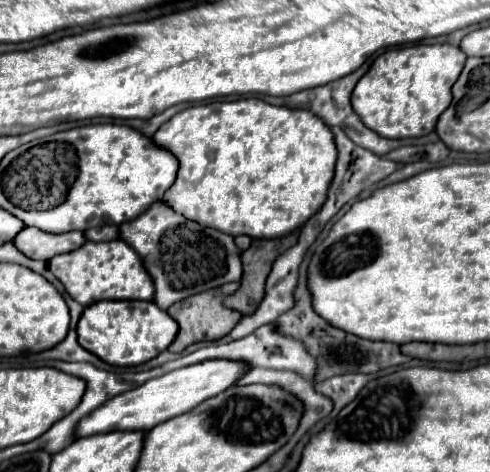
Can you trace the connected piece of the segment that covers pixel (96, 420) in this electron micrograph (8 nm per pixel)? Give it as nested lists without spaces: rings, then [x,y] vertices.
[[[203,361],[189,367],[181,367],[177,371],[165,373],[157,379],[149,379],[145,385],[139,385],[131,391],[121,393],[121,397],[113,397],[113,401],[105,401],[101,409],[89,413],[77,423],[77,437],[89,437],[89,433],[109,433],[109,429],[153,429],[155,425],[173,419],[185,411],[191,411],[199,403],[217,393],[229,389],[245,371],[245,365],[237,361]]]

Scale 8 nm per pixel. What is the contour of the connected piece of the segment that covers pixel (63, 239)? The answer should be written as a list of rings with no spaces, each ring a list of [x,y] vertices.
[[[23,227],[17,237],[13,239],[13,245],[31,259],[51,259],[61,253],[69,253],[79,249],[85,243],[85,237],[81,231],[69,231],[69,233],[43,233],[37,227]]]

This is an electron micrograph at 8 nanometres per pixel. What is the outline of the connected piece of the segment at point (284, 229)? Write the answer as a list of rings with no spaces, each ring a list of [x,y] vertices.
[[[261,99],[215,101],[189,107],[171,117],[153,141],[179,161],[175,183],[165,201],[177,213],[227,235],[249,235],[253,239],[275,239],[301,227],[327,197],[333,179],[337,149],[329,127],[311,111],[275,107]]]

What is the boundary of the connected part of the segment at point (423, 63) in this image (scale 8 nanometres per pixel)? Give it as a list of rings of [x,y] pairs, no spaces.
[[[411,45],[379,55],[359,79],[351,103],[361,121],[387,139],[423,137],[435,129],[439,115],[451,103],[451,87],[457,81],[467,55],[455,45]]]

